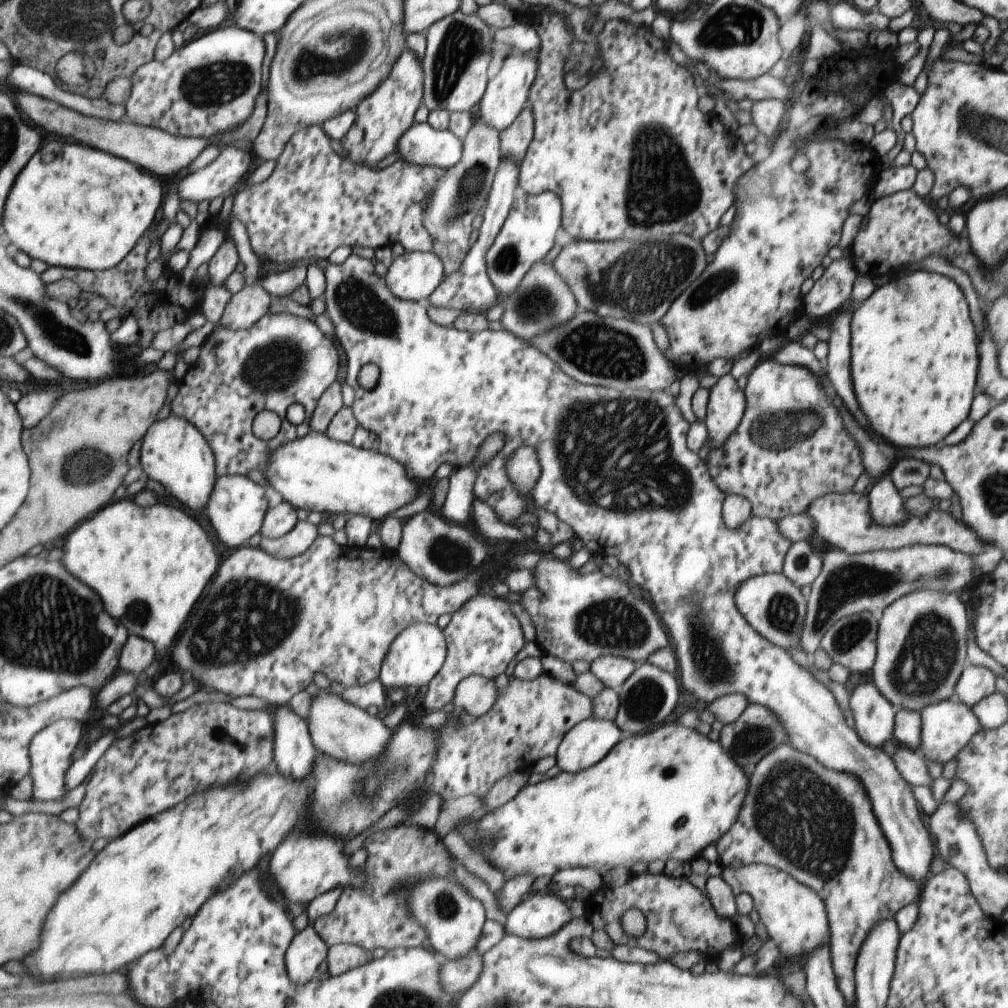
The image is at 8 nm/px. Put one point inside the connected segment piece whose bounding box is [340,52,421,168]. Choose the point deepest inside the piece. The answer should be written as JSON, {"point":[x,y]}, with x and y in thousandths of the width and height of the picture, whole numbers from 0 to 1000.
{"point":[385,110]}

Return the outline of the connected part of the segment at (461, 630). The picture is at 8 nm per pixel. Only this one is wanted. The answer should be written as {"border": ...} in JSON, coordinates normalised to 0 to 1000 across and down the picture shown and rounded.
{"border":[[[479,589],[462,595],[458,602],[446,611],[445,617],[438,625],[442,632],[441,658],[424,679],[420,690],[424,706],[438,705],[439,700],[450,693],[451,682],[463,671],[477,670],[490,675],[495,669],[501,668],[503,659],[519,641],[518,621],[511,612],[497,593],[487,593]]]}

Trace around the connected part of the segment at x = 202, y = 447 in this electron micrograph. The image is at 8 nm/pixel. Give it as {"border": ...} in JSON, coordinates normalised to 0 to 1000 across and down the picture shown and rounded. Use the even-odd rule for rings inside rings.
{"border":[[[171,410],[162,417],[154,418],[141,436],[138,460],[144,472],[160,478],[181,502],[202,510],[217,472],[212,445],[191,419]]]}

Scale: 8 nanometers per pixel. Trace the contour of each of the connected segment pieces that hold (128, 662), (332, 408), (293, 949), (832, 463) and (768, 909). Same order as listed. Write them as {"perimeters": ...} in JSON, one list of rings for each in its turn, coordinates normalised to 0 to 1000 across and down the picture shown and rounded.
{"perimeters":[[[[128,630],[119,651],[119,664],[126,668],[139,669],[150,659],[154,659],[156,651],[154,639],[141,631]]],[[[332,378],[316,395],[314,405],[309,416],[309,427],[322,431],[328,418],[341,404],[340,382]]],[[[309,916],[301,925],[293,928],[284,946],[285,964],[293,976],[305,976],[314,969],[316,958],[324,952],[324,936],[314,927]]],[[[754,355],[741,372],[737,386],[739,405],[731,425],[721,433],[715,444],[703,442],[699,453],[701,468],[713,488],[740,493],[744,497],[744,510],[763,516],[797,510],[809,494],[818,490],[843,489],[856,468],[856,456],[848,440],[850,437],[836,425],[832,405],[826,401],[828,392],[822,379],[811,377],[804,366]]],[[[749,856],[717,861],[714,870],[723,878],[727,889],[739,885],[745,890],[753,914],[759,919],[759,925],[773,944],[781,948],[789,948],[795,945],[801,946],[811,938],[821,938],[823,919],[819,909],[819,898],[808,882],[790,874],[784,866]]]]}

